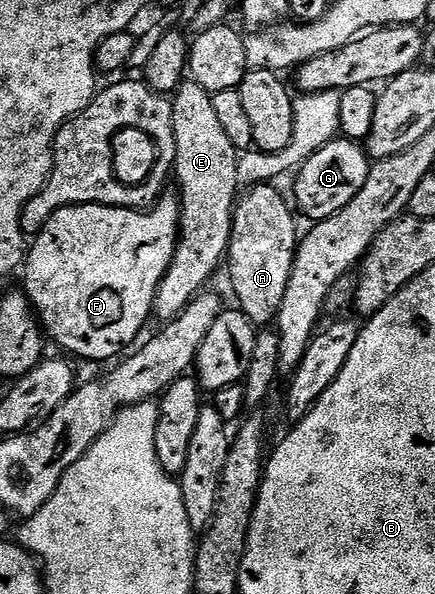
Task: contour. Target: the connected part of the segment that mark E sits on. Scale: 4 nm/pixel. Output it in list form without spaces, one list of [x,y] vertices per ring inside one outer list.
[[[191,79],[182,81],[181,86],[177,88],[176,93],[172,94],[171,97],[173,103],[173,134],[175,135],[175,178],[181,184],[181,193],[179,192],[179,200],[181,203],[181,223],[179,226],[179,240],[177,243],[177,251],[173,256],[173,262],[171,267],[165,273],[165,278],[161,281],[161,286],[157,288],[157,298],[153,300],[153,313],[156,316],[169,317],[165,319],[176,319],[193,304],[195,298],[198,296],[197,293],[209,280],[213,277],[213,272],[217,268],[222,268],[223,262],[226,260],[229,252],[229,240],[233,234],[233,211],[239,200],[239,182],[237,180],[237,158],[239,151],[231,143],[231,139],[227,139],[227,133],[223,131],[223,127],[219,124],[219,115],[215,115],[215,107],[213,106],[213,99],[210,93],[203,91],[203,87],[199,87],[199,83],[195,83]]]

